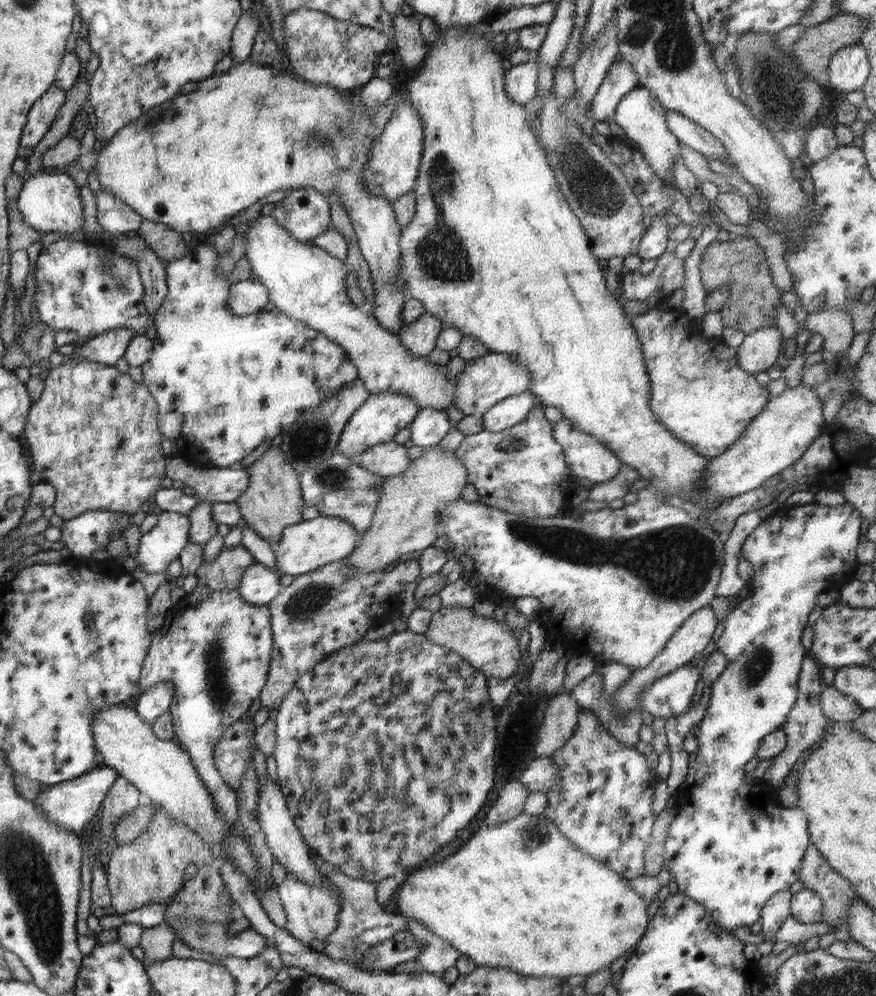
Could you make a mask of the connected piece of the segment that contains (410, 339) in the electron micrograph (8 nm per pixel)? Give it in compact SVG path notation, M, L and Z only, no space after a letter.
M424 314L418 320L403 325L397 334L413 355L426 357L437 347L443 327L444 323L436 316Z

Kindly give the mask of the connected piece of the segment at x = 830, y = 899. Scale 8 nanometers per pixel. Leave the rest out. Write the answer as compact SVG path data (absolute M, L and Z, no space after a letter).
M812 844L802 858L799 871L799 880L821 898L823 922L830 926L844 924L847 910L856 898L850 881L832 869Z

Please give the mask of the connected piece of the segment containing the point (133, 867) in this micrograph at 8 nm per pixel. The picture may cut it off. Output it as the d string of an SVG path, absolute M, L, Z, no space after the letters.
M154 806L154 814L144 832L128 844L118 844L106 864L107 885L112 906L122 914L149 904L166 903L171 900L185 881L184 870L194 863L202 868L219 862L211 846L188 825L177 821L167 811Z

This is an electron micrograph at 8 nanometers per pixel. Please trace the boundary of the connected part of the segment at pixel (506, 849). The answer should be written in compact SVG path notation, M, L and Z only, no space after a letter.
M522 813L506 822L483 824L480 826L480 830L468 840L468 844L464 848L460 848L456 854L446 858L438 866L428 866L428 868L418 870L418 872L408 872L405 877L401 878L401 881L400 887L393 897L398 915L406 917L407 920L419 920L434 934L440 935L445 941L455 946L461 955L470 958L480 967L504 967L516 971L518 974L534 978L560 977L562 979L564 976L576 976L576 974L588 976L598 973L599 970L609 968L611 962L626 954L628 950L635 948L642 940L651 919L646 913L647 902L634 890L629 879L604 866L602 862L598 862L592 856L580 852L576 845L570 842L556 828L556 825L543 814Z

